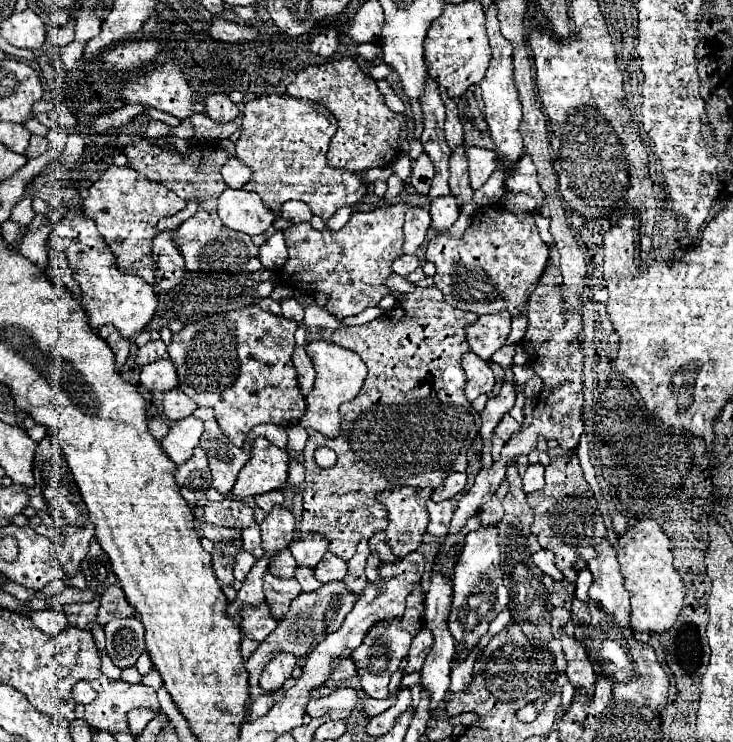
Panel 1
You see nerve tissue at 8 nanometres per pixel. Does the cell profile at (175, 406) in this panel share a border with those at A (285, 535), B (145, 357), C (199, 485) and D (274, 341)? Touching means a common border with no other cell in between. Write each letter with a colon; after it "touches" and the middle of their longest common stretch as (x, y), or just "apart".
A: apart
B: apart
C: apart
D: touches (188, 396)

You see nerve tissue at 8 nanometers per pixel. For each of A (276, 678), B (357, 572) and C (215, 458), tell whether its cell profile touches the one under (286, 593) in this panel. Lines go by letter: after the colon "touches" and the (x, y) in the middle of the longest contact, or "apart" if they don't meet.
A: apart
B: apart
C: apart

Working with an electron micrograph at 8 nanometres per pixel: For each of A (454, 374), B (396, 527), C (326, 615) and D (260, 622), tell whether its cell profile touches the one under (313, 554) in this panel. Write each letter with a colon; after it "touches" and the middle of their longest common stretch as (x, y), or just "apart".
A: touches (320, 535)
B: apart
C: apart
D: apart

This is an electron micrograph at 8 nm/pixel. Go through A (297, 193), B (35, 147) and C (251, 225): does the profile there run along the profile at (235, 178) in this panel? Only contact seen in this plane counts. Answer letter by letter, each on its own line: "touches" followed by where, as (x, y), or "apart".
A: touches (248, 167)
B: apart
C: touches (234, 189)

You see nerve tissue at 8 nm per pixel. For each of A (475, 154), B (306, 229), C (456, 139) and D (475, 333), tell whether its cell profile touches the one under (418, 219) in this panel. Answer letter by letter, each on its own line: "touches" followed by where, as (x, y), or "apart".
A: apart
B: touches (402, 230)
C: apart
D: apart

